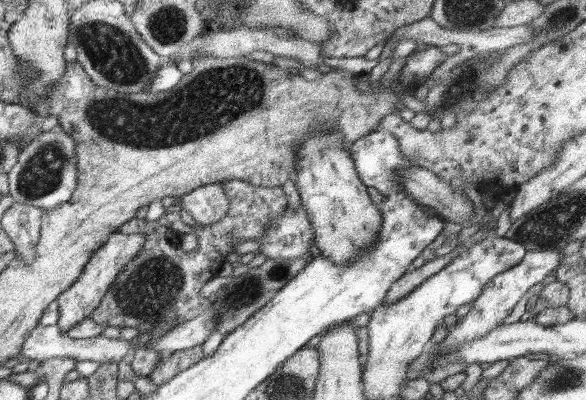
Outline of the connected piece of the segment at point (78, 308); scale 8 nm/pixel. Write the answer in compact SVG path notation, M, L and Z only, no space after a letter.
M118 230L110 234L107 241L98 250L95 250L76 282L55 301L58 302L60 309L57 326L62 333L66 334L66 331L82 320L89 319L92 312L102 303L102 298L110 291L110 286L112 286L116 275L127 262L136 258L144 241L145 234L143 232L124 234Z

